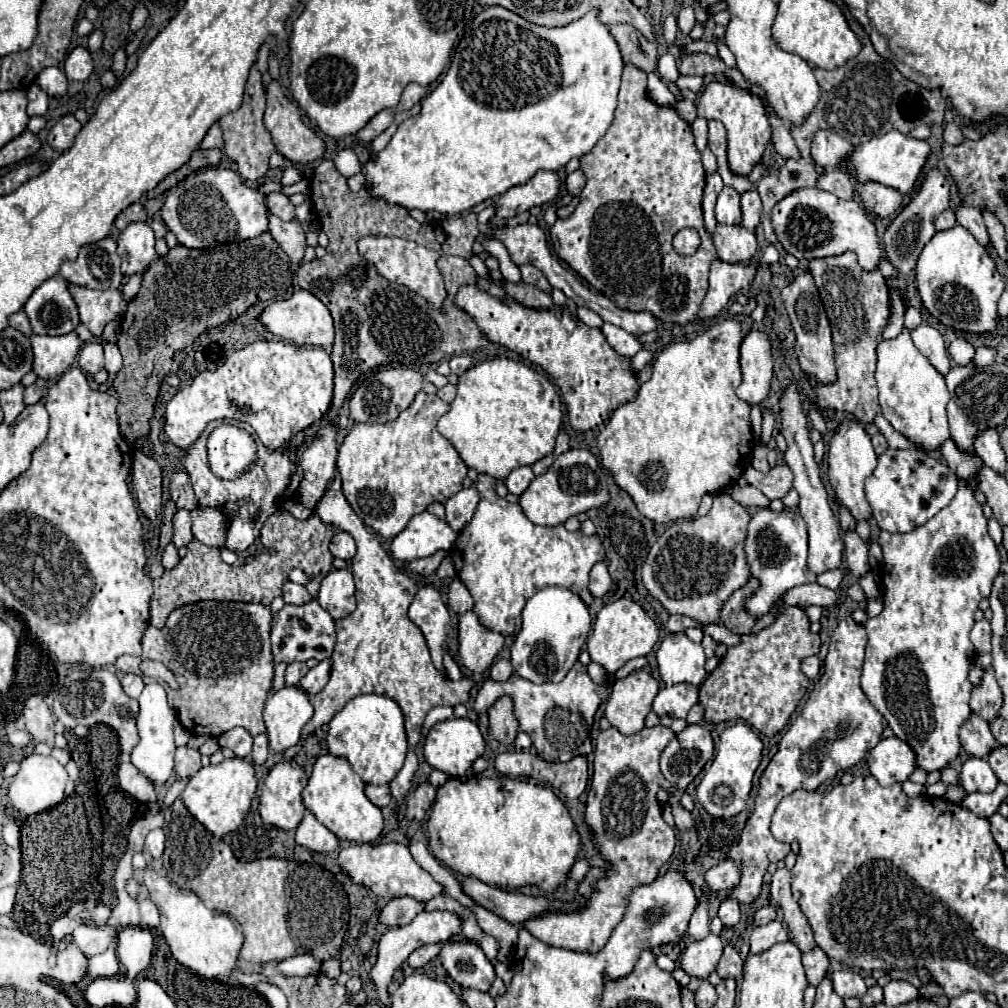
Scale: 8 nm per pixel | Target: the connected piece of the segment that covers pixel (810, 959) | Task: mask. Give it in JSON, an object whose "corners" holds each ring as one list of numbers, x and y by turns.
{"corners":[[813,947,811,951,803,953,803,967,807,973,807,981,811,985,819,985,819,981,827,975,829,957,819,947]]}

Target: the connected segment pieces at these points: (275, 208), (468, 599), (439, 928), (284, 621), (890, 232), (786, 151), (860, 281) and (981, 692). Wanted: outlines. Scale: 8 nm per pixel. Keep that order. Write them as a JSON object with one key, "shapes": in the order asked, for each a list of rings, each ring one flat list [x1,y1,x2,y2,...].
{"shapes":[[[269,193,267,207,273,215,277,215,283,221,293,221,295,219,295,205,283,193]],[[453,577,451,587,449,587,449,605,459,615,473,609,473,597,469,595,467,587,457,577]],[[423,911,419,913,409,925,405,927,395,927,389,929,381,939,379,939,379,953,377,953,377,963,371,969,371,979,377,987,377,995,383,1007,390,1007,390,999,387,997,387,985,391,983,391,977,395,969,413,953,417,947,427,945,427,943,443,943,455,935,461,935,461,917,453,911]],[[313,599,303,605,285,605,279,613,273,615,271,623,271,647,273,647,273,663,295,663,295,661,325,661,331,657,335,647,335,621,333,617,321,609,321,605]],[[931,167,925,175,921,189,915,193,915,197,903,207,903,211,887,227,887,231,883,235,883,249,885,249,891,265,897,269,897,277,891,281,891,285,895,289,899,289,901,293,905,289,905,279,907,279,909,271,915,267,921,249,935,233,935,225,933,225,935,217,947,207,949,207,949,181,937,167]],[[767,113,767,117,769,117,771,125,773,125,773,147,775,147,775,151,785,159,801,159,799,149,797,149,793,137,789,135,789,129,787,129,789,123,781,121,777,115]],[[843,253,839,257,823,257,813,259,809,263,809,271,815,279,819,295,823,299,831,329,833,329,833,345,835,345,835,365,837,365,837,381,835,383,819,383,815,377,807,375,819,407,835,409,851,413,861,423,873,423,881,413,877,401,877,385,875,385,875,345,881,341,881,333,887,325,889,317,889,291,881,271,863,273,859,269,855,253]],[[983,669,981,681,973,687,971,693,971,711,979,715,983,721,993,723,999,717,999,711,1003,707,1003,691,999,689,993,669]]]}

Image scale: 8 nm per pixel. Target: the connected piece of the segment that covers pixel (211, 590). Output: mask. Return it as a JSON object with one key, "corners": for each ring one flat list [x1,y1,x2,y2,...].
{"corners":[[275,511,263,525,261,529,261,542,265,545,266,554,260,554,253,563,245,563,245,565,227,565,221,559,219,549,213,549,205,543,201,543,199,539,193,539,187,545,187,555,179,561,177,567,173,567,171,571,165,571,159,579,153,581,153,597,151,597,151,625,155,627,163,627,167,615,185,603,193,603,193,601,203,601,203,599,215,599,215,601,245,601,245,603,261,603,261,605,269,605,275,597,281,595,281,585,287,581,287,573,295,567,299,567,303,573,307,573,307,577,317,577,317,575,326,575,332,569,333,555,329,551,329,543,333,539,333,527,325,525,317,515,311,515,307,521,295,521,293,517,287,517,287,513,283,511]]}

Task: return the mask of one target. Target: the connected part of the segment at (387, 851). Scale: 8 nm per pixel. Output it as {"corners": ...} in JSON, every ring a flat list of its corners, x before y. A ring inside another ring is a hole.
{"corners":[[351,843,351,845,341,847,337,863,339,863,341,871,353,879,353,883,365,885,375,895,385,897,385,899,407,895,417,901,429,901,431,897,435,897,443,891,441,885,435,883,435,879,415,863,409,849,401,843,385,843,385,845,383,843,377,843,377,845]]}

